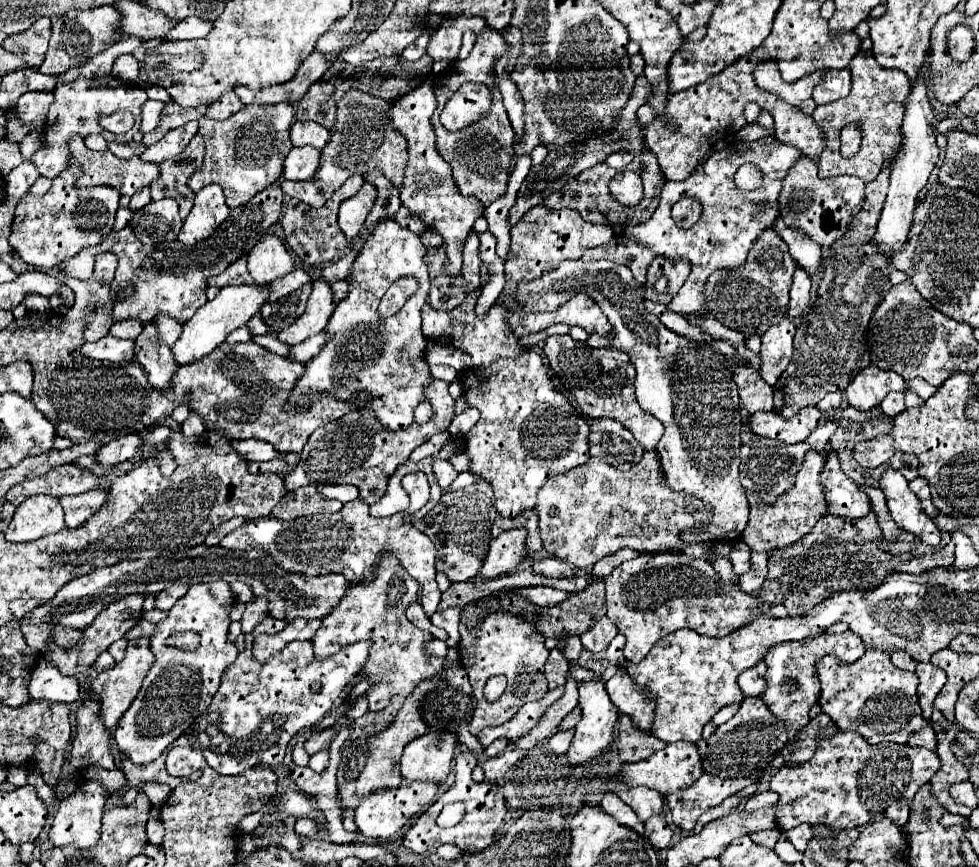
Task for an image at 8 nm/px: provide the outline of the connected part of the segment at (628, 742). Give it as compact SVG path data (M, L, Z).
M620 714L618 724L618 752L622 762L640 762L648 760L654 752L666 746L664 740L640 730L634 726L628 714Z

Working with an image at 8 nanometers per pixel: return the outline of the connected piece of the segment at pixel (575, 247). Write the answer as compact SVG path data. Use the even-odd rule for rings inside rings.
M544 206L530 208L512 228L512 246L508 252L508 260L504 262L506 286L500 292L498 300L514 298L516 288L522 280L528 282L532 278L540 278L544 276L544 272L550 272L564 260L580 260L588 248L596 248L604 242L610 242L612 236L614 236L612 228L586 222L576 210L570 208L548 210Z

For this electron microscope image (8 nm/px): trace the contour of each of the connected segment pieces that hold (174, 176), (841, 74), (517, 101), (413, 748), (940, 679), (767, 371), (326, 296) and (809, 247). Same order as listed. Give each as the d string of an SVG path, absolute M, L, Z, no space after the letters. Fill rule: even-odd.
M198 134L174 160L160 164L160 176L150 186L153 200L173 198L180 204L180 216L186 216L186 208L194 202L194 192L186 186L188 176L202 166L204 160L204 138Z
M824 70L822 80L814 88L814 102L828 104L850 94L850 70Z
M500 78L500 94L502 94L502 100L504 100L504 106L508 110L508 116L510 116L510 122L514 126L514 132L516 132L516 140L520 140L522 136L522 128L524 128L524 104L522 104L522 98L520 98L520 92L518 88L508 80L508 78Z
M430 730L424 736L418 736L404 748L400 760L402 776L408 780L444 782L450 772L456 744L458 736L444 730Z
M922 662L916 666L916 676L920 680L920 684L918 684L918 698L920 698L922 716L926 720L930 720L934 698L942 690L942 686L946 684L946 676L944 676L944 670L936 668L934 664L922 664Z
M784 314L784 318L780 320L780 324L774 324L772 328L768 328L762 334L762 350L760 350L760 358L762 358L762 368L760 368L760 376L774 386L776 380L782 376L782 372L786 370L790 356L792 356L792 338L794 338L794 318L790 318L788 314Z
M314 280L314 288L308 300L308 306L304 314L288 326L284 332L278 332L276 338L284 344L300 344L306 338L322 332L328 324L328 318L334 312L334 302L332 302L332 290L324 280Z
M776 218L772 228L788 244L790 254L798 262L798 266L802 266L812 276L822 262L822 248L810 236L804 236L804 232L794 232L794 228L788 228L782 218Z

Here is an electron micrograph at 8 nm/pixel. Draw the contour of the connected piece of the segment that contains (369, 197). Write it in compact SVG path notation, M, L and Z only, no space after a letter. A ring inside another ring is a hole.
M364 184L356 196L340 204L338 226L348 238L354 238L360 232L374 200L376 200L376 188L372 184Z

